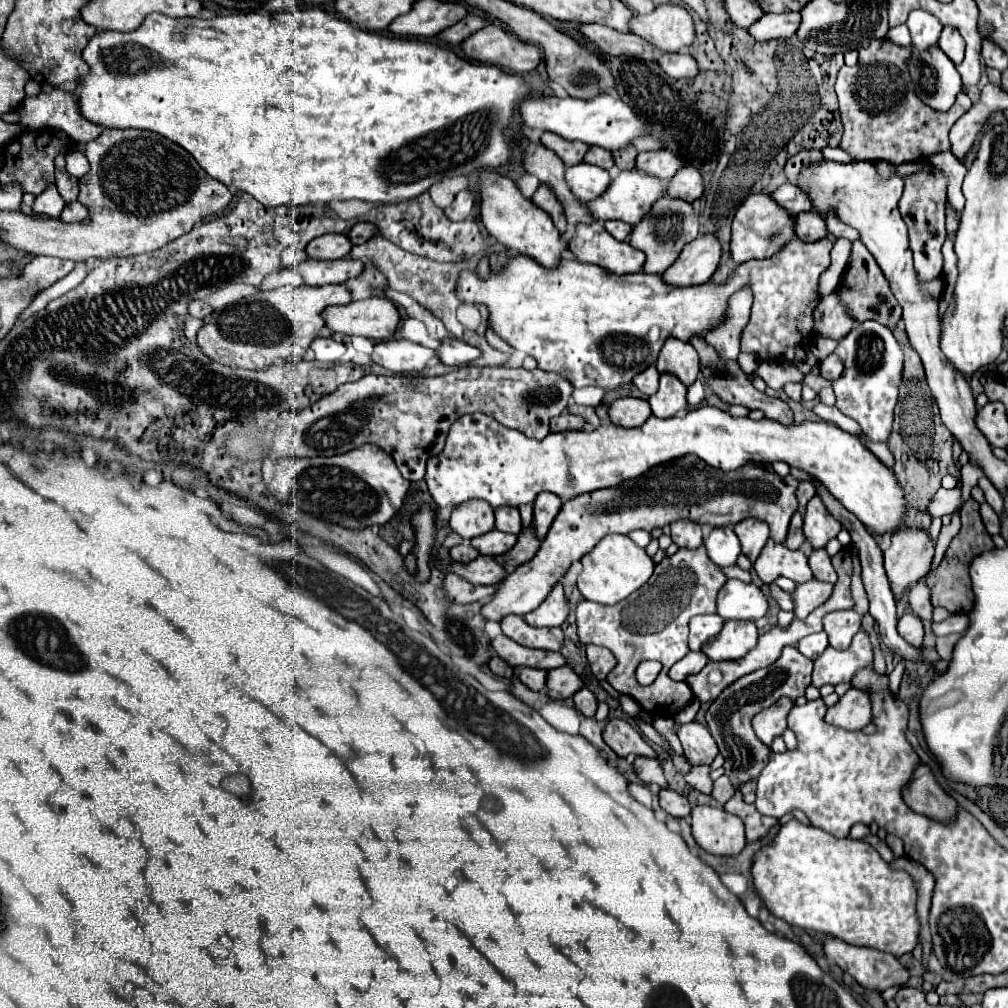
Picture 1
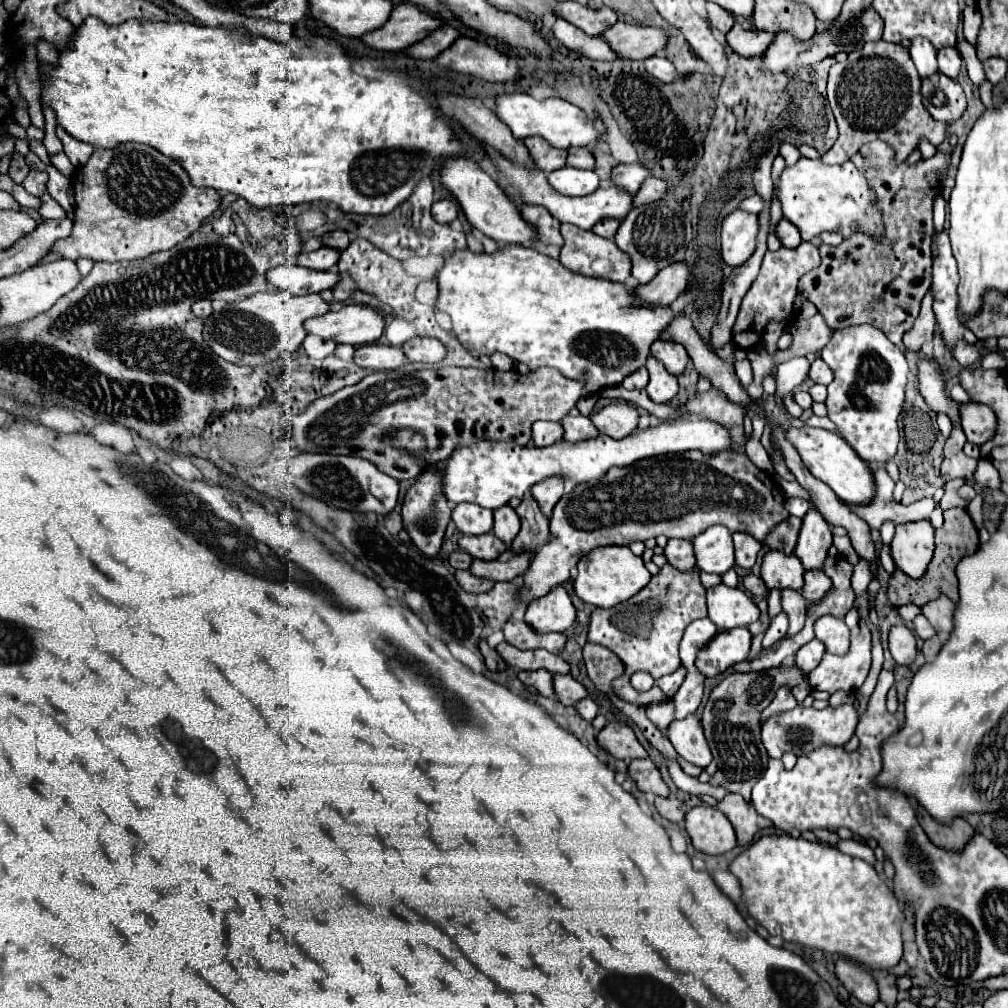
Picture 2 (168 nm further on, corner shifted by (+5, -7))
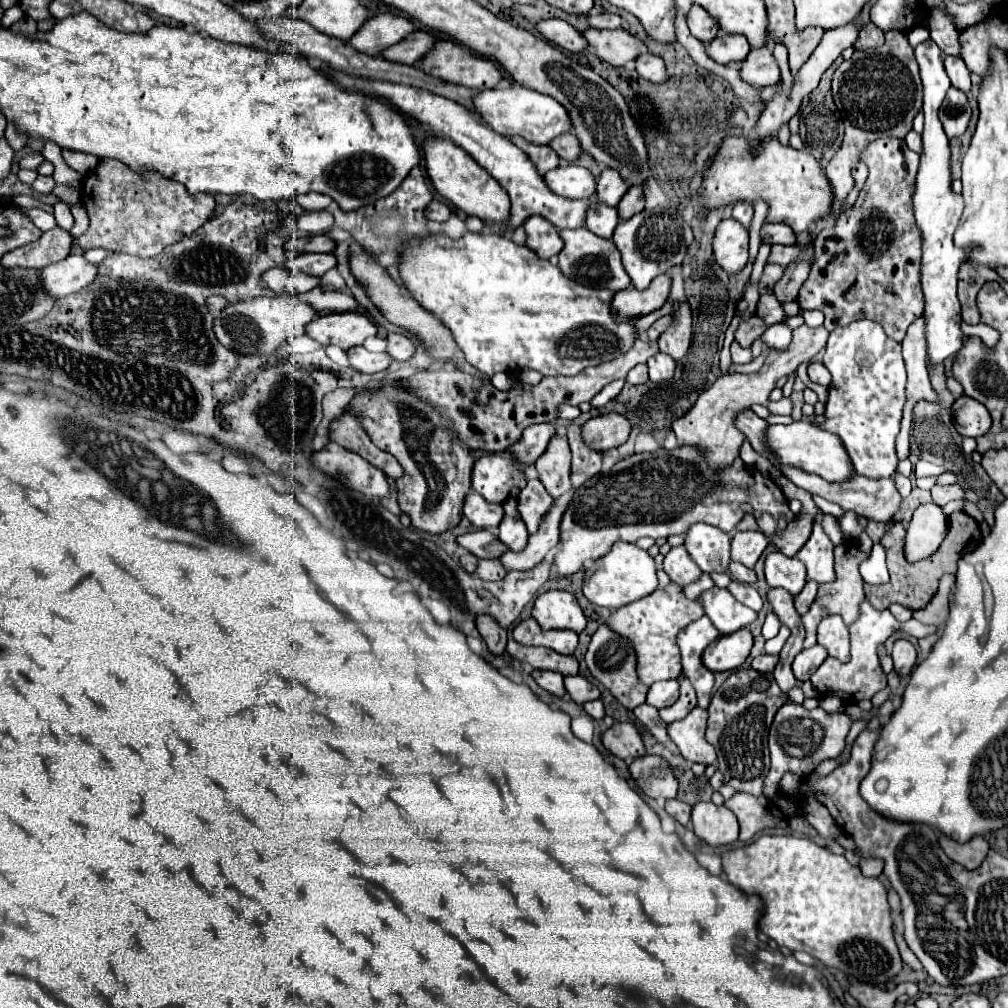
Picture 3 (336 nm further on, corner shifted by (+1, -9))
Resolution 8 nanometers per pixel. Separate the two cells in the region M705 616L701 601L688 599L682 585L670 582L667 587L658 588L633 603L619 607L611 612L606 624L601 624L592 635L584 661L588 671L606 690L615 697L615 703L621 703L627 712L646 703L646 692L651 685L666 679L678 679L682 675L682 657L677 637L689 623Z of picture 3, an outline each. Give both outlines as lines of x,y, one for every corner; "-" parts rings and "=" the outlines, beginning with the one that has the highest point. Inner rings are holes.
670,582
633,603
611,612
606,625
618,636
629,640
636,656
636,672
640,683
648,689
666,679
678,679
682,675
682,657
677,637
689,623
705,616
701,601
688,599
682,585
=
601,624
592,635
584,657
588,671
606,690
615,697
615,703
621,703
627,712
646,703
646,686
643,686
636,672
636,656
629,640
611,631
606,624

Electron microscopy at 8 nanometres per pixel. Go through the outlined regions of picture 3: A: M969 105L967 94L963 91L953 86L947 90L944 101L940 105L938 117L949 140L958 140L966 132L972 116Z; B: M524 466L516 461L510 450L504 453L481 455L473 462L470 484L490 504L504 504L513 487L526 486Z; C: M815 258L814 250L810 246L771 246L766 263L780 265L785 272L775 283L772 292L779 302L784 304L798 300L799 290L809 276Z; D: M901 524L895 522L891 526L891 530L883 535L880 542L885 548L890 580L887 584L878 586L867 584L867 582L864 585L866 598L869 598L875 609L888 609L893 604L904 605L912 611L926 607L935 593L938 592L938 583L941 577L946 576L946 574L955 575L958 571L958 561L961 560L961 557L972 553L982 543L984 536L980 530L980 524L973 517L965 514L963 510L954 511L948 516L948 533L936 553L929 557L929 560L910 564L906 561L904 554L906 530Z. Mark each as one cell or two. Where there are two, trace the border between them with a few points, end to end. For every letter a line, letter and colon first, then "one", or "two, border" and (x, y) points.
A: one
B: one
C: two, border (811, 264), (804, 258), (797, 260), (784, 270)
D: one

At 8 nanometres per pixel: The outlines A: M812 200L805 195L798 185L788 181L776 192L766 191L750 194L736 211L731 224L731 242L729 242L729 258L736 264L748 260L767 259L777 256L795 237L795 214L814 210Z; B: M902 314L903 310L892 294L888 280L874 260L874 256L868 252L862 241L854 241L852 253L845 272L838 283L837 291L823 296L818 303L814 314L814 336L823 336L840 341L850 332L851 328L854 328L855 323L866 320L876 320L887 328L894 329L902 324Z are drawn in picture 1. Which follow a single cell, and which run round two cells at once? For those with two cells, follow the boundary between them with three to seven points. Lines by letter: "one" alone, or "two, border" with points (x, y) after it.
A: two, border (771, 193), (783, 207), (794, 215)
B: two, border (837, 291), (838, 298), (857, 322)

